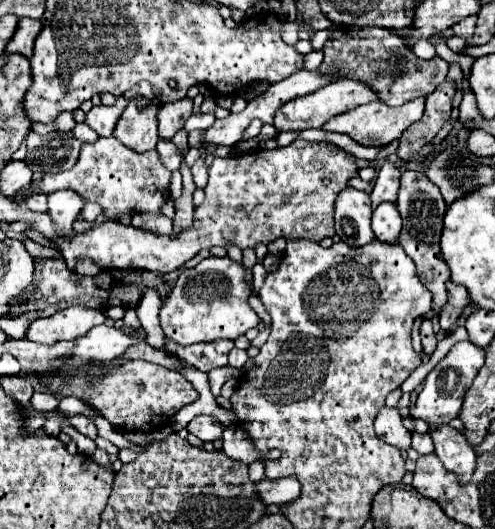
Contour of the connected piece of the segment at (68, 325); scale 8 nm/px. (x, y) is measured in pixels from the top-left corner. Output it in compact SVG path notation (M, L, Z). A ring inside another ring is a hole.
M76 305L76 307L62 309L52 317L36 319L28 327L24 339L34 343L48 343L48 345L54 341L78 339L84 337L84 333L88 333L94 325L104 323L104 319L106 319L104 309Z

